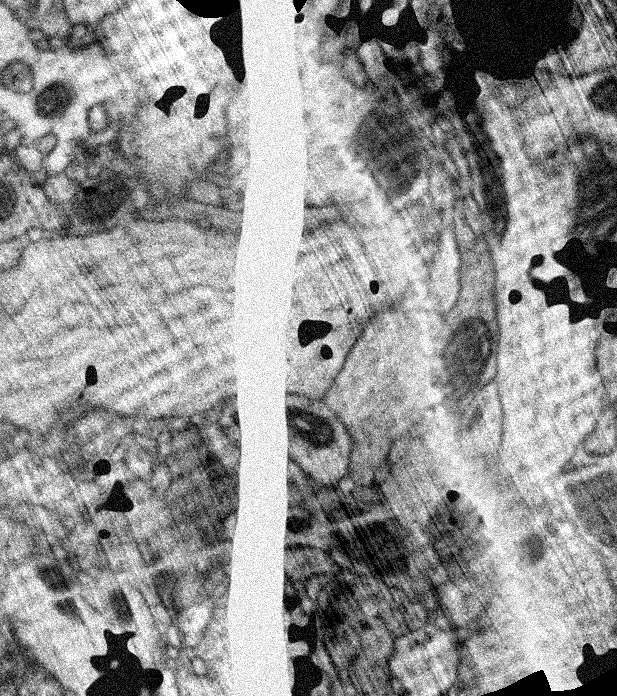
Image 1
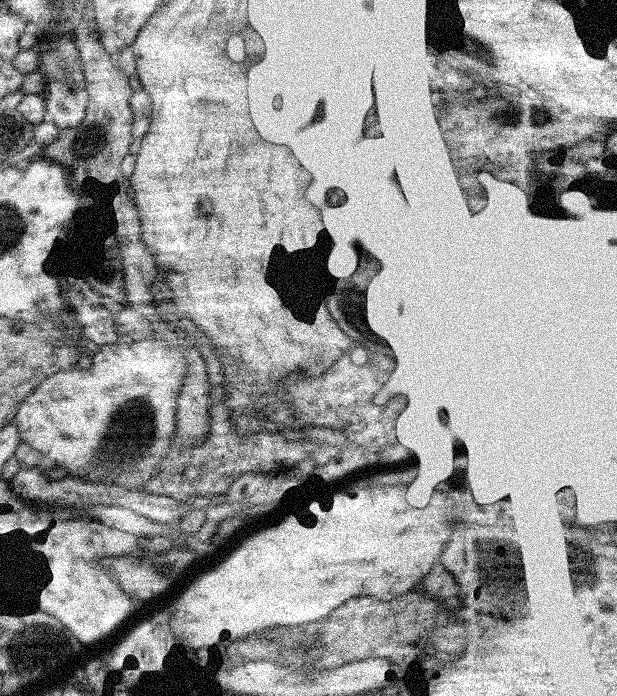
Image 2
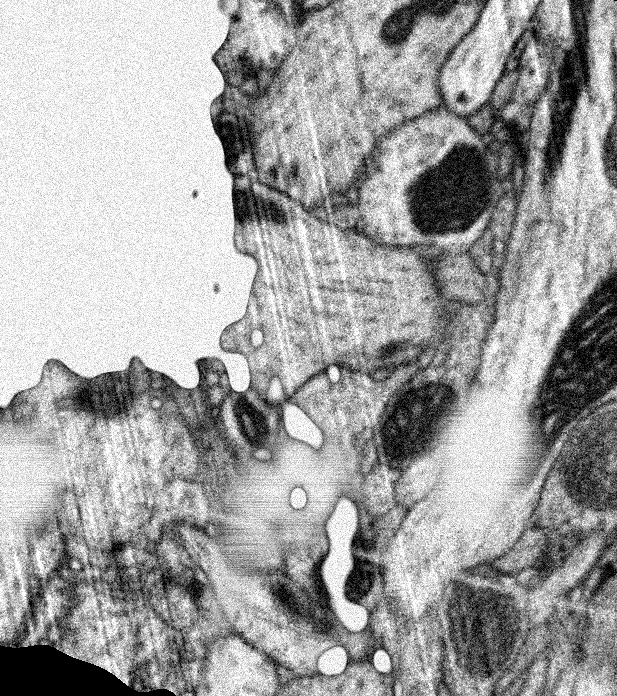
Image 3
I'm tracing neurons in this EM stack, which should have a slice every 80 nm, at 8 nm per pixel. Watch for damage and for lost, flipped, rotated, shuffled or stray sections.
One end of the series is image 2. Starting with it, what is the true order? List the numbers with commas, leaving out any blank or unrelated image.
2, 1, 3

